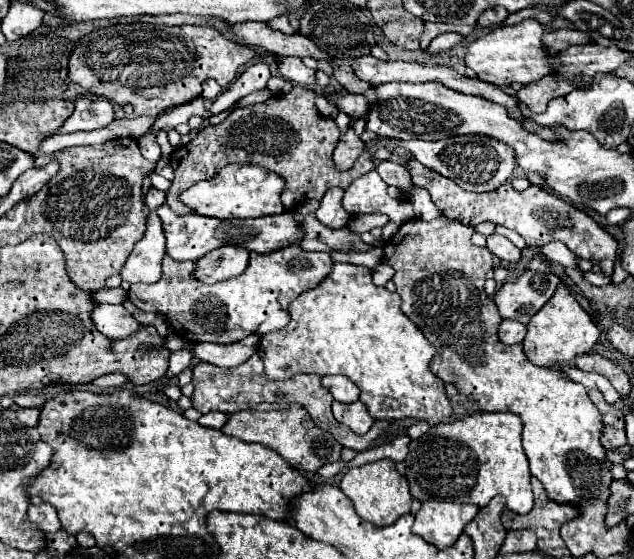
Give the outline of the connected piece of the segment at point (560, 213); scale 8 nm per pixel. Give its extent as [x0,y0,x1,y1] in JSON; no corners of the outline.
[404,159,618,275]

